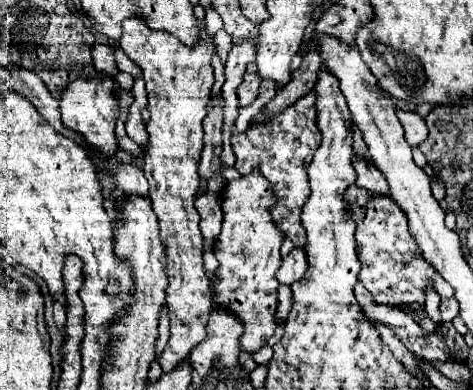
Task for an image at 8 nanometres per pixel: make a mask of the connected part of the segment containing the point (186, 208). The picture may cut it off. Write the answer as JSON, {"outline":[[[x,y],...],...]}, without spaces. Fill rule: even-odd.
{"outline":[[[127,18],[123,22],[123,36],[119,40],[121,50],[131,62],[135,62],[147,86],[147,110],[151,118],[147,122],[149,142],[143,152],[143,172],[149,180],[149,198],[153,212],[159,218],[161,240],[167,246],[167,312],[171,322],[169,342],[159,358],[163,372],[173,372],[185,362],[191,350],[205,338],[207,318],[213,308],[211,280],[203,270],[203,238],[199,232],[199,218],[193,206],[199,190],[199,154],[203,148],[203,118],[215,82],[211,68],[213,38],[207,36],[205,24],[201,26],[199,42],[189,48],[175,36],[165,32],[153,32],[141,18]]]}

